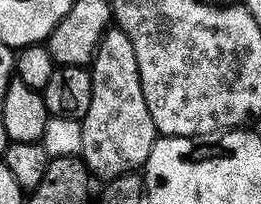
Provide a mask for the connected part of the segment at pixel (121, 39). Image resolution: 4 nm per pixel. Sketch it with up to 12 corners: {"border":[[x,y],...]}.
{"border":[[107,30],[90,70],[81,160],[110,183],[160,136],[129,35]]}

